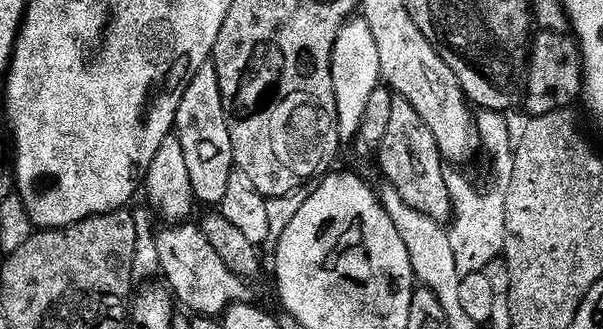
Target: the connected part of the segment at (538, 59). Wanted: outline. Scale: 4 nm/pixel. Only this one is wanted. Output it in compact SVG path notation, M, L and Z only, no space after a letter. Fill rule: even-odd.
M540 31L531 40L530 54L528 57L528 78L526 80L526 107L528 115L535 117L563 111L573 106L572 102L579 100L584 93L584 58L580 55L580 44L571 34L559 35L549 31Z

